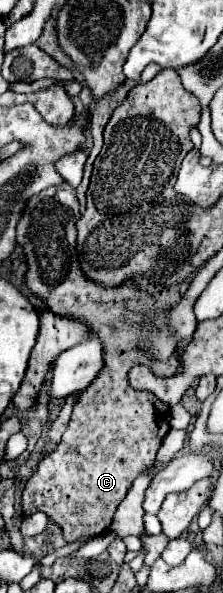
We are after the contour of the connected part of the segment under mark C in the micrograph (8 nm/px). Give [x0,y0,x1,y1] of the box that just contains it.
[17,184,181,542]

